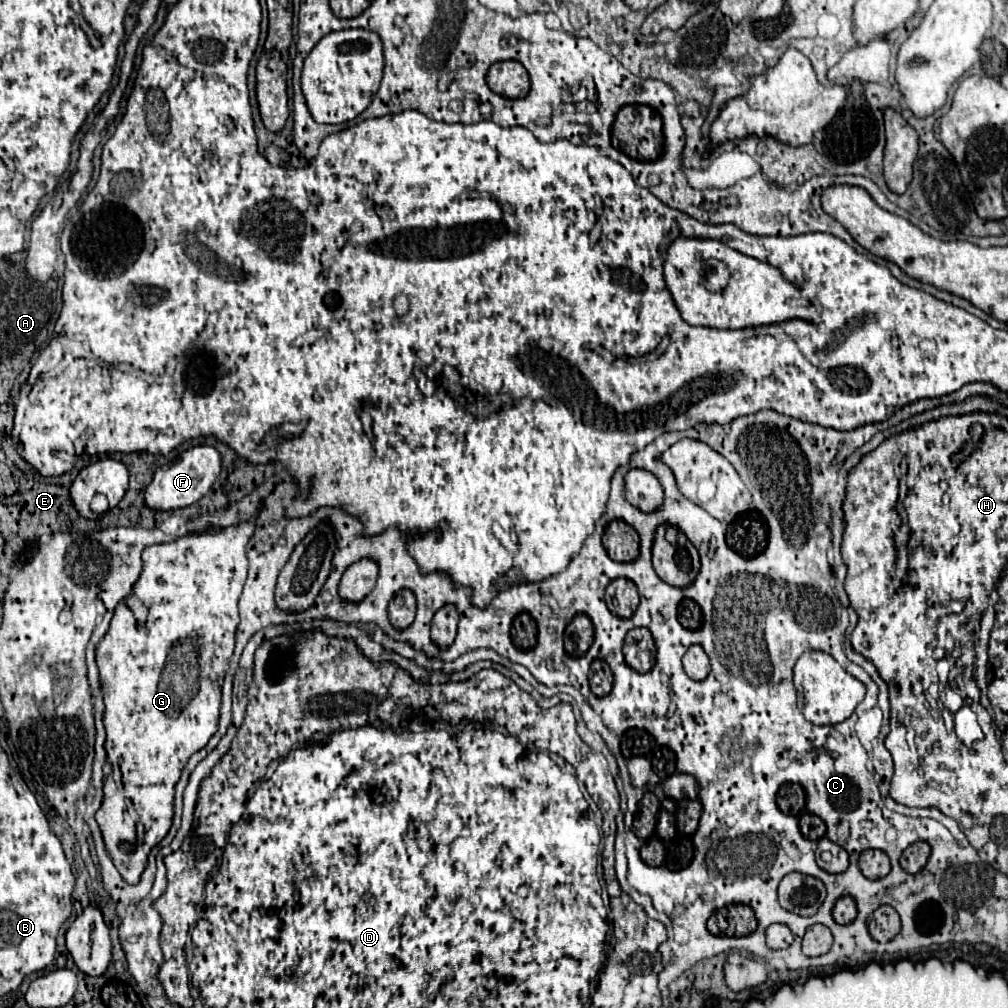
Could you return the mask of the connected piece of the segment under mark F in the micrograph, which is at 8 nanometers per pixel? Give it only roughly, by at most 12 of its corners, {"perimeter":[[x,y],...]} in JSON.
{"perimeter":[[192,446],[158,468],[152,510],[198,502],[222,468],[214,446]]}

